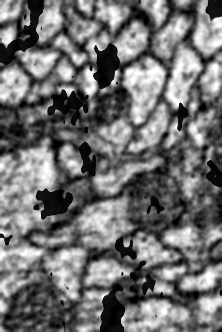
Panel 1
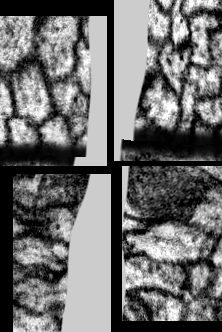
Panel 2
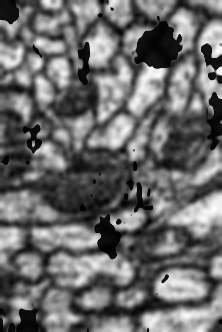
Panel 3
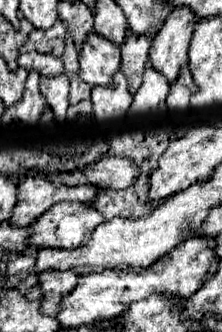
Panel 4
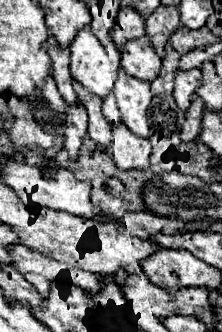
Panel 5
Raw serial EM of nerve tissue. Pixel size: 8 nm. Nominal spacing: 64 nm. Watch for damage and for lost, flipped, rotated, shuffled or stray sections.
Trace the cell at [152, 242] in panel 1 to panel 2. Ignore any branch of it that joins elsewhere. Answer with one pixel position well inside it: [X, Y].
[162, 241]

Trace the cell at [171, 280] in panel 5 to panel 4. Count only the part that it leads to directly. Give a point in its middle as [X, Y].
[68, 226]

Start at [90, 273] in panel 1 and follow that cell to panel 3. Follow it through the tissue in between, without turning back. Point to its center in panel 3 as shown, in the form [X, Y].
[30, 264]

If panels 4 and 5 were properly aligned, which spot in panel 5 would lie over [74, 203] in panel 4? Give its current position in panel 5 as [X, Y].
[162, 250]

